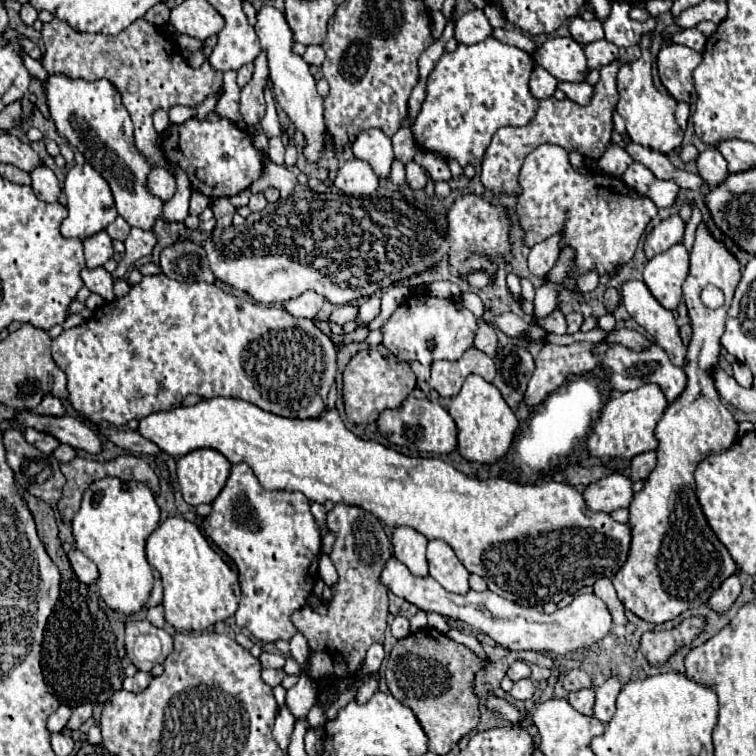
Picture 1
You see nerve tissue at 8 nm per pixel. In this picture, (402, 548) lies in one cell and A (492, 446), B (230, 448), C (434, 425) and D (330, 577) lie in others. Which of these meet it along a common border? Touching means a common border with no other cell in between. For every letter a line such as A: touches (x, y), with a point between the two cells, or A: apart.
A: apart
B: touches (414, 530)
C: apart
D: apart

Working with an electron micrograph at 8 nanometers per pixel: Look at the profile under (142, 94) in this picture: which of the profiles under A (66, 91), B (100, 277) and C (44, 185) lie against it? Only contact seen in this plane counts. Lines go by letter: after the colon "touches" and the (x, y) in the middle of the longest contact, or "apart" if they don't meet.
A: touches (122, 104)
B: apart
C: apart

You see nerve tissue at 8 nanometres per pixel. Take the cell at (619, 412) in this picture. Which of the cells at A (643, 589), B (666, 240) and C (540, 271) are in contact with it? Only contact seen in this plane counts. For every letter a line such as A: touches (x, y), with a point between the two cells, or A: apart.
A: touches (656, 425)
B: apart
C: apart

